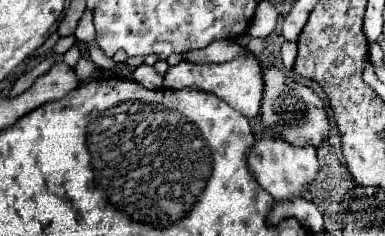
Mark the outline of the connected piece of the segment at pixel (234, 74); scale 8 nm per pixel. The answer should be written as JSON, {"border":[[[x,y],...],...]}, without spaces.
{"border":[[[253,53],[239,55],[227,63],[217,63],[217,65],[213,65],[213,63],[193,65],[193,63],[181,61],[179,65],[169,67],[169,71],[165,75],[165,87],[213,93],[219,99],[223,99],[229,107],[241,111],[247,119],[253,119],[259,113],[259,103],[263,97],[263,73],[261,73],[261,63]]]}

